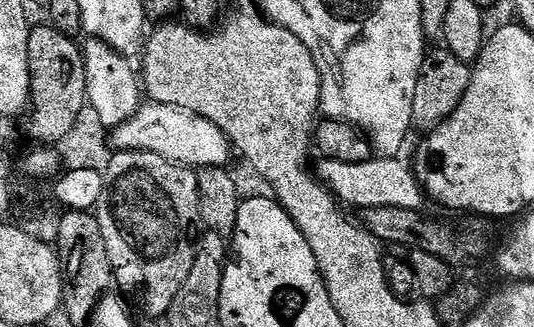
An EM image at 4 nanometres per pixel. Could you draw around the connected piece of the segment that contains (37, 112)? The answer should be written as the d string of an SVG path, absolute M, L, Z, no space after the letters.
M34 25L29 31L27 56L31 72L29 89L29 134L34 143L57 144L71 132L79 112L87 104L87 76L85 55L74 39L67 37L53 26Z

